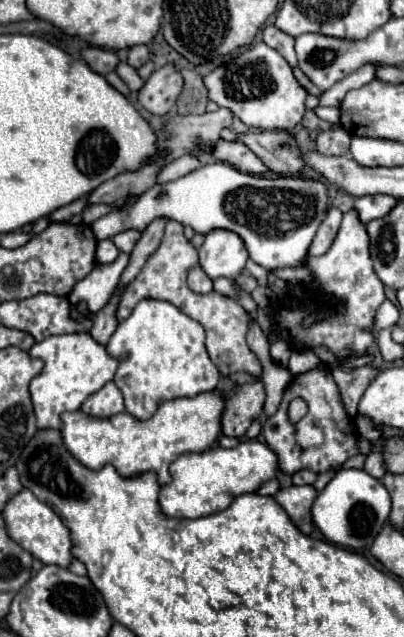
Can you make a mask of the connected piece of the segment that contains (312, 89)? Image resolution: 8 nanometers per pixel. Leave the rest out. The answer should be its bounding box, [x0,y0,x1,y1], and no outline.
[294,67,320,95]

